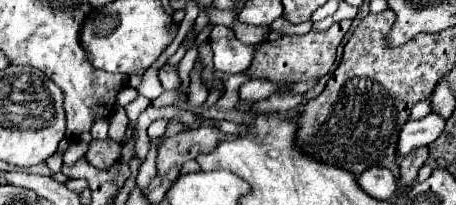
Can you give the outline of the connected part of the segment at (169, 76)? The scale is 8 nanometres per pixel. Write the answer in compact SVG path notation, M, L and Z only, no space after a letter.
M165 66L159 70L159 82L165 91L179 88L179 78L177 78L177 70L171 66Z

